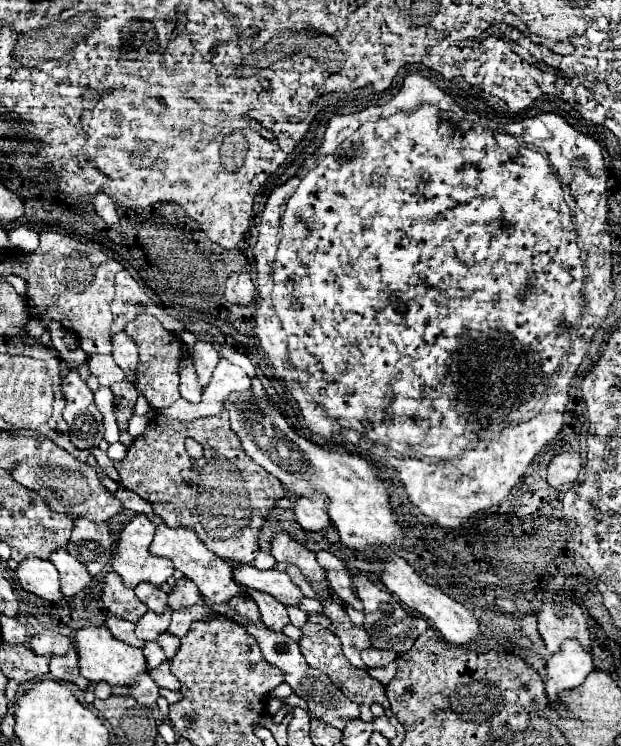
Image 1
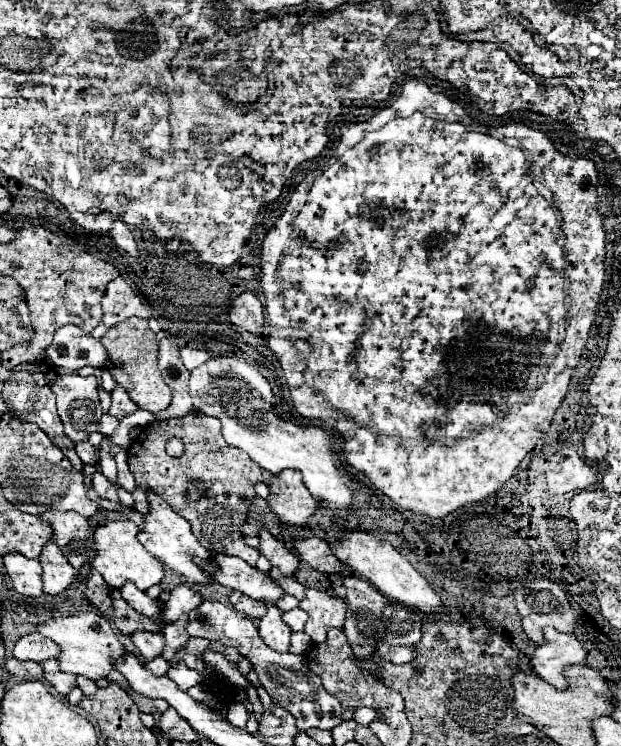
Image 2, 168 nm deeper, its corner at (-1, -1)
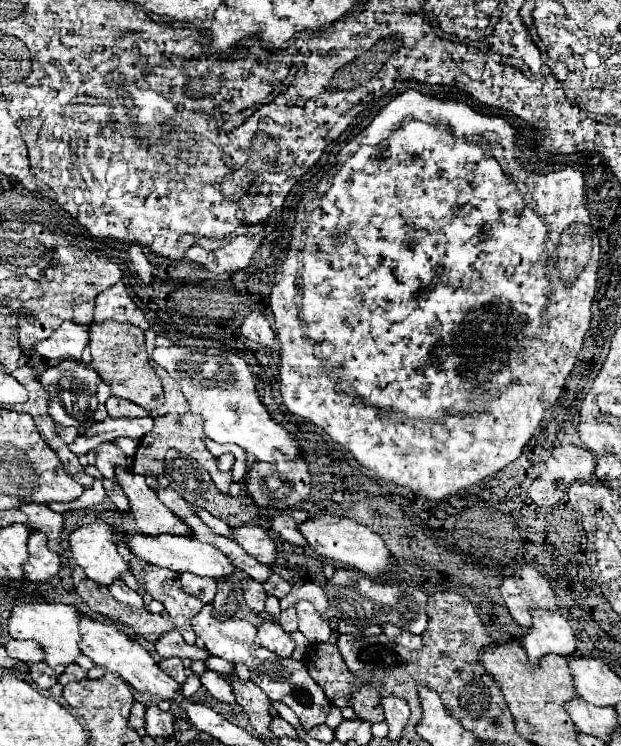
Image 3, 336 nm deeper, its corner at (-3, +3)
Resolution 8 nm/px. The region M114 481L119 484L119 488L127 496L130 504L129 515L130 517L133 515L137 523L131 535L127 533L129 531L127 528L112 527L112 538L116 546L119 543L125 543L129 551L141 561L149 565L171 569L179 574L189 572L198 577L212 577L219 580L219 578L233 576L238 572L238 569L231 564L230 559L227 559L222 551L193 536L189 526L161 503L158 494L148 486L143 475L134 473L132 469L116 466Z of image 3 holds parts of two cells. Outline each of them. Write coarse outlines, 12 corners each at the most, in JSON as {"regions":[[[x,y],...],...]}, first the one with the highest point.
{"regions":[[[116,466],[114,481],[127,496],[135,531],[193,535],[161,503],[143,475]],[[112,527],[114,543],[157,567],[233,576],[222,551],[196,537]]]}

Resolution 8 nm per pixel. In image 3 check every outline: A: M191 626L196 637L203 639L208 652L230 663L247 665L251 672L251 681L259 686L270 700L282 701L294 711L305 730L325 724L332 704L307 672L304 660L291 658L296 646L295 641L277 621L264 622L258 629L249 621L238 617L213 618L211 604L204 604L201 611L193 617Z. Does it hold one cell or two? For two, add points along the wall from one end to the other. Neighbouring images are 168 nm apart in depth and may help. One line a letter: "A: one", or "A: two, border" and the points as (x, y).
A: two, border (258, 629), (254, 637), (256, 643), (279, 656), (290, 658)

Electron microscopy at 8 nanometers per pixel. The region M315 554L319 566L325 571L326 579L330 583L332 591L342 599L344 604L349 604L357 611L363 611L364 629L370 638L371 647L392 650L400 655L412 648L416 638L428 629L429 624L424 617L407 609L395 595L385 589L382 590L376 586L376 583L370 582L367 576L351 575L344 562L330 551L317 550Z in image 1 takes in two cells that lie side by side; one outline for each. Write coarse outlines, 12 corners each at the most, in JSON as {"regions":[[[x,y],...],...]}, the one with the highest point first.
{"regions":[[[317,550],[332,591],[357,611],[363,605],[346,565],[330,551]],[[353,575],[371,647],[400,655],[428,629],[395,595]]]}

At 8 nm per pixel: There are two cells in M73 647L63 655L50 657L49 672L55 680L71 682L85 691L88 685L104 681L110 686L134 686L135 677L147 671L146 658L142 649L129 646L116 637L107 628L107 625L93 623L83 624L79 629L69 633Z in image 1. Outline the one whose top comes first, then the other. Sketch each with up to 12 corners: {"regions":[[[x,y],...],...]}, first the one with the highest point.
{"regions":[[[103,623],[69,633],[81,676],[130,687],[147,671],[142,649]],[[74,647],[50,657],[55,680],[71,682],[83,691],[91,684],[79,672]]]}

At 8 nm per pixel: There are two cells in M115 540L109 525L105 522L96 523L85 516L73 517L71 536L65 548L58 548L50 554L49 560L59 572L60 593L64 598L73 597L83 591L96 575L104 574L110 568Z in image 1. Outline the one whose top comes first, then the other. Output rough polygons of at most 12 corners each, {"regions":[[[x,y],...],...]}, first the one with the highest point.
{"regions":[[[73,517],[65,549],[92,577],[109,570],[115,540],[107,523]],[[65,548],[54,550],[50,562],[59,572],[64,598],[83,591],[93,578]]]}

